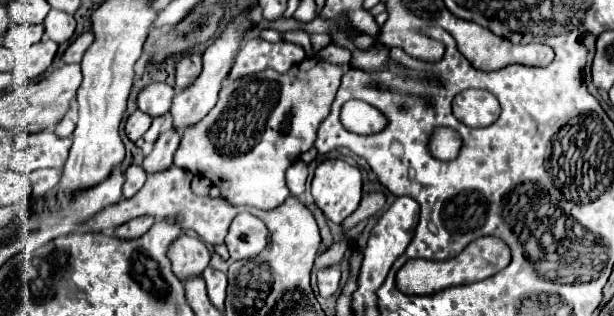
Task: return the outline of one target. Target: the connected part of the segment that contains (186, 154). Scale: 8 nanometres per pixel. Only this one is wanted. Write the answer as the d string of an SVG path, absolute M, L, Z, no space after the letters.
M308 57L288 73L266 69L256 75L244 75L224 83L214 109L210 109L202 121L186 127L174 155L174 165L210 179L212 185L220 189L220 197L230 205L250 205L258 209L278 207L290 195L284 181L284 171L314 145L316 131L328 117L340 79L348 69L348 65L332 65L324 59Z

